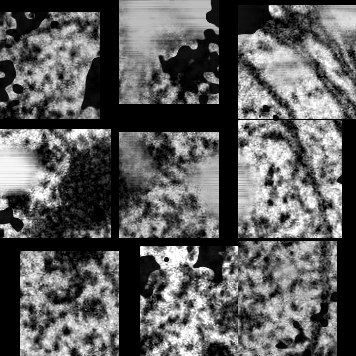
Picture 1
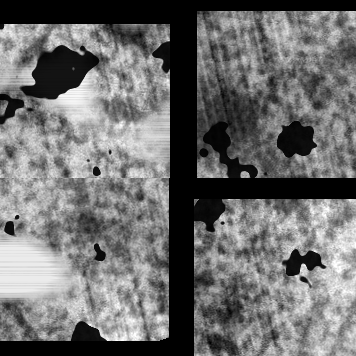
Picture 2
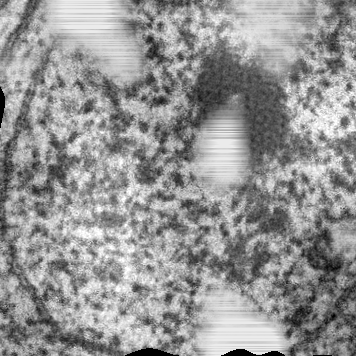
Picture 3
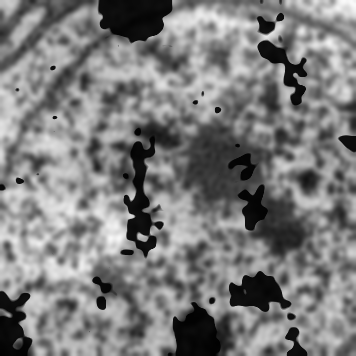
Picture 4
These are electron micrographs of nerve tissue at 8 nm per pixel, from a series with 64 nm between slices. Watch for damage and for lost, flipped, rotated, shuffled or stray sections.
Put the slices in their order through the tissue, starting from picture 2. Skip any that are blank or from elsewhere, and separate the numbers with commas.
2, 4, 1, 3

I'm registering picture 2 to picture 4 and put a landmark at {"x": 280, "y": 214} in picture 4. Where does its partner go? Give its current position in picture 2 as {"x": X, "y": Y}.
{"x": 281, "y": 161}

